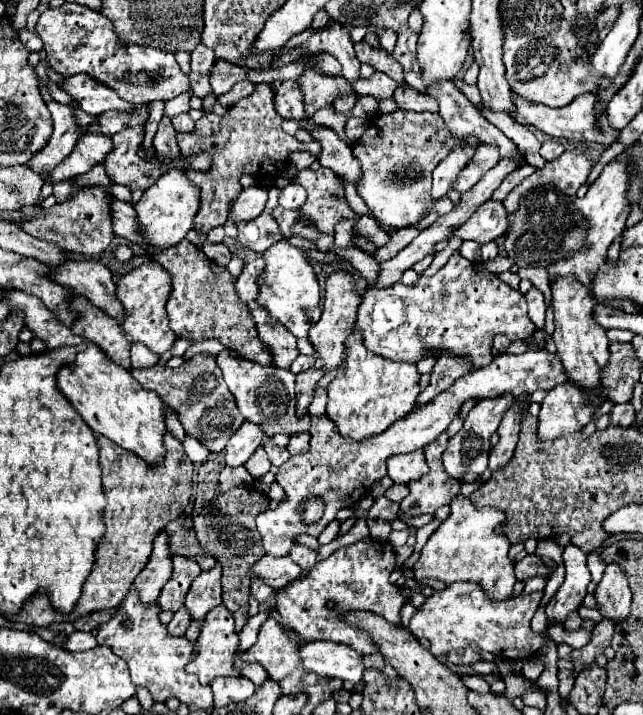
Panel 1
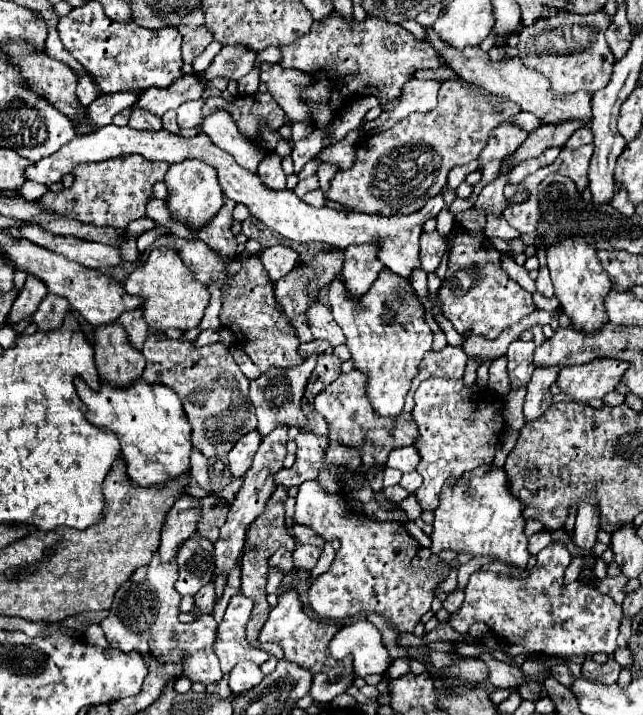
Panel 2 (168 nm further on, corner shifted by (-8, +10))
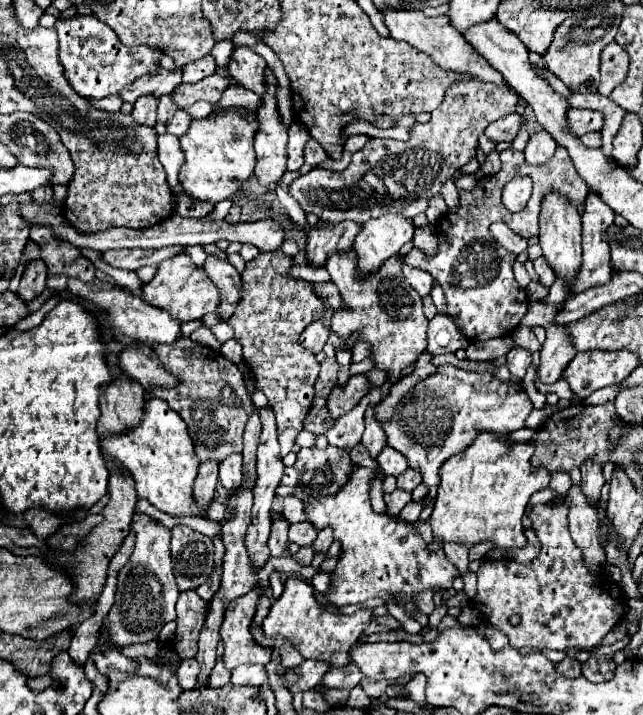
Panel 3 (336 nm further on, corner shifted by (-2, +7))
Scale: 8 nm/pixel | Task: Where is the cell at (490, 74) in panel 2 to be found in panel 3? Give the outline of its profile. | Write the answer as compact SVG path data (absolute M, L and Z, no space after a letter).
M382 9L382 19L388 29L388 35L396 41L406 41L418 51L430 55L436 65L456 71L456 73L468 73L476 77L478 81L490 81L496 85L506 85L504 79L500 79L500 73L462 37L462 33L450 25L448 15L438 15L438 17L426 17L422 11L398 11L398 9Z

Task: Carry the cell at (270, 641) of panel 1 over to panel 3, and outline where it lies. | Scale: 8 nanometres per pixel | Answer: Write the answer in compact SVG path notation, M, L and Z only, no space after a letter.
M288 577L284 583L282 597L272 605L268 617L264 619L266 635L284 635L288 641L294 641L304 659L322 660L322 654L340 654L360 639L364 627L372 619L372 609L362 609L352 615L328 613L314 597L314 587L298 577Z

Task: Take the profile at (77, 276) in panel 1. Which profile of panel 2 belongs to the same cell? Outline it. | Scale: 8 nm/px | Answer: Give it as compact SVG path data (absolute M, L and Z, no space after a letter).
M136 308L136 310L122 312L120 322L122 322L122 326L126 328L132 346L142 348L142 344L144 344L144 340L146 340L146 336L148 336L148 324L146 324L144 318L142 318L142 310Z

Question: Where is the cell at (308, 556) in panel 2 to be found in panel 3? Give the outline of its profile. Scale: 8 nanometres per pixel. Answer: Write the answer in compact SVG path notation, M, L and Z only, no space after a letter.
M326 527L318 533L316 541L314 541L314 547L316 547L316 553L322 553L322 551L328 551L328 547L332 545L334 541L334 535L332 535L332 527Z

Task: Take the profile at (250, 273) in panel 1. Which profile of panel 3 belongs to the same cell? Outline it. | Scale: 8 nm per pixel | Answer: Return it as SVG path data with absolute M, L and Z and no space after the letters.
M294 265L294 267L290 269L290 275L292 275L292 277L300 277L300 279L310 281L310 283L330 281L330 275L328 275L326 269L322 269L322 267L302 267L302 265Z

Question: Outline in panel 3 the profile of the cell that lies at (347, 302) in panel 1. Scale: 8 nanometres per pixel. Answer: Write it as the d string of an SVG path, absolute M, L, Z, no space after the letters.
M388 213L364 223L360 235L354 241L360 271L376 271L386 259L396 255L404 243L412 241L412 235L414 221L404 215Z

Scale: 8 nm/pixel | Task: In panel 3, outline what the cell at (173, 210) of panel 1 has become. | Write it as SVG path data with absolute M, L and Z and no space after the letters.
M230 107L224 113L212 111L204 119L192 119L190 129L180 137L182 151L186 155L186 163L180 169L180 183L184 191L190 197L208 203L218 203L232 197L254 171L256 129L256 113L244 107Z

